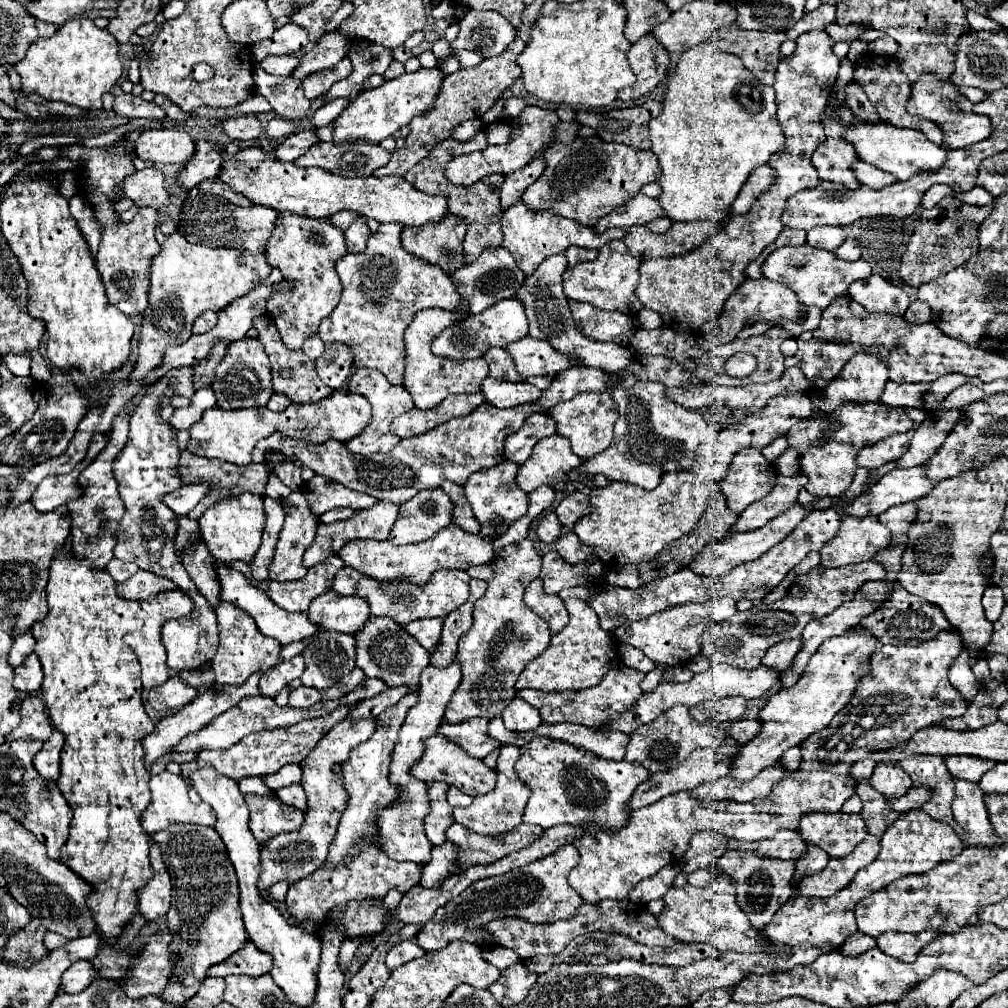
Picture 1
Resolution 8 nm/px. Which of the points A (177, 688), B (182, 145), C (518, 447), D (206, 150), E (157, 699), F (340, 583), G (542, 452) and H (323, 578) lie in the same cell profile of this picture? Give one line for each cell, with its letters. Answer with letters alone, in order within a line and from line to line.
A E
B
C
D
F
G
H

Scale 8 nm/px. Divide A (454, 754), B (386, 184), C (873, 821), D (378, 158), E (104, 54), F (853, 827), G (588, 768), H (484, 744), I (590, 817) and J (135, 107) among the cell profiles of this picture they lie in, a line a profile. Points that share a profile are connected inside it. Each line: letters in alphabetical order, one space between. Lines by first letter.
A
B
C
D
E
F
G I
H
J

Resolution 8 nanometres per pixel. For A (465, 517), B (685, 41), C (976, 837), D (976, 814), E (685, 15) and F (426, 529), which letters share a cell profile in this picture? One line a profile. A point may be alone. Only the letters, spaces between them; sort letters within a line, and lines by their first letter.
A
B E
C D
F

